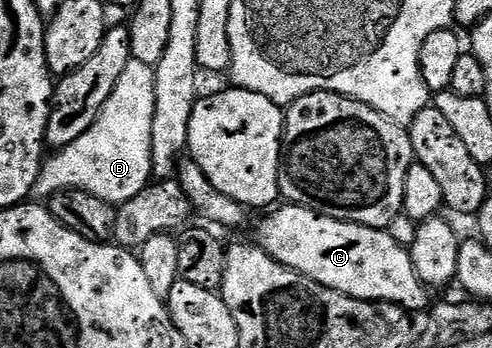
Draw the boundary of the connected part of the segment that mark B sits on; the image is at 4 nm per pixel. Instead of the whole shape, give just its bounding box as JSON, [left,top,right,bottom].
[33,58,156,204]

